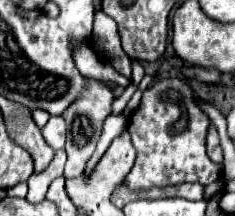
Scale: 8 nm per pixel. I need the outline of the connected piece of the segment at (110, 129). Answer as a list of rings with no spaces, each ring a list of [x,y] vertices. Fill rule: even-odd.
[[[121,112],[121,114],[111,114],[105,118],[103,122],[103,132],[101,132],[101,138],[99,138],[99,144],[97,144],[97,150],[93,154],[93,158],[89,160],[87,164],[87,172],[91,170],[91,166],[97,164],[97,160],[105,154],[105,150],[109,148],[109,144],[113,142],[113,138],[117,138],[127,126],[127,116]]]

